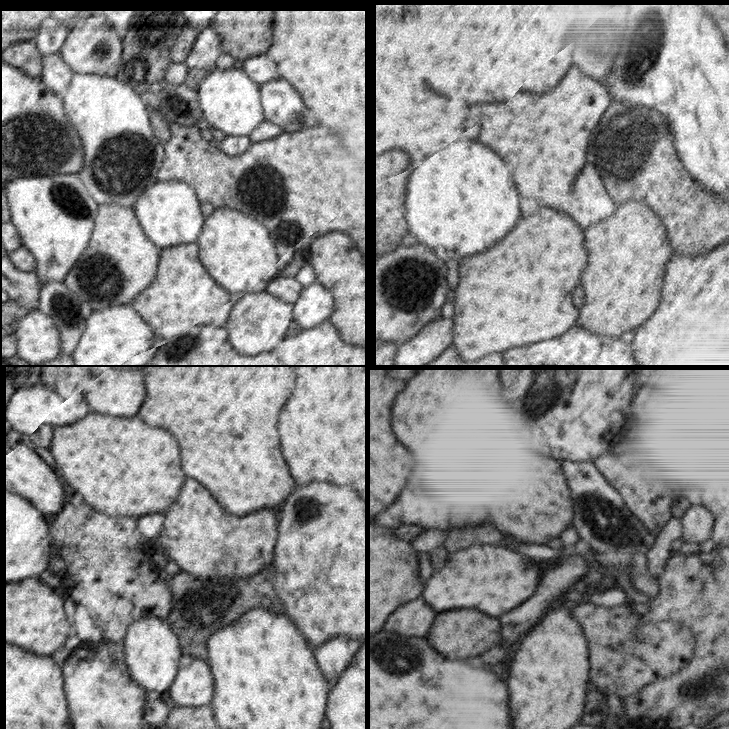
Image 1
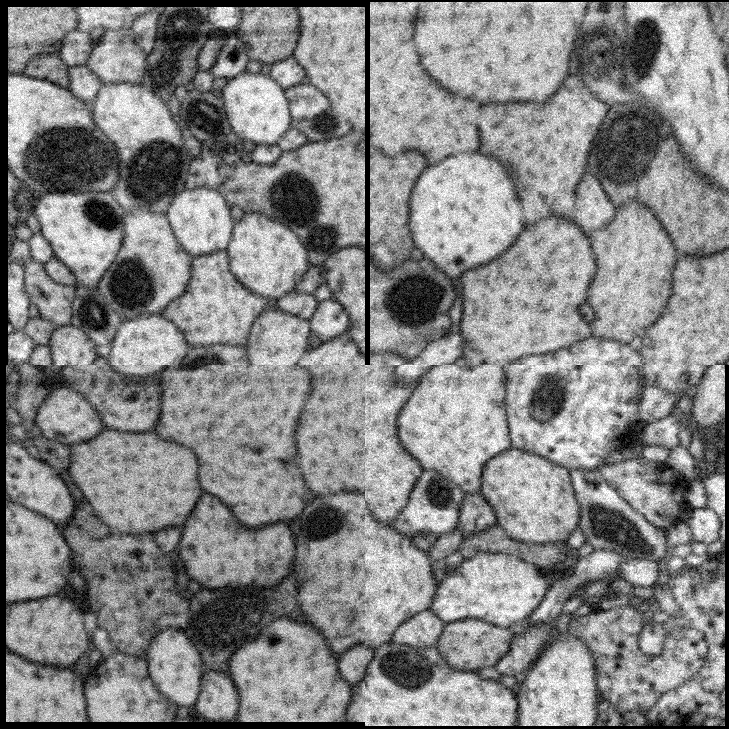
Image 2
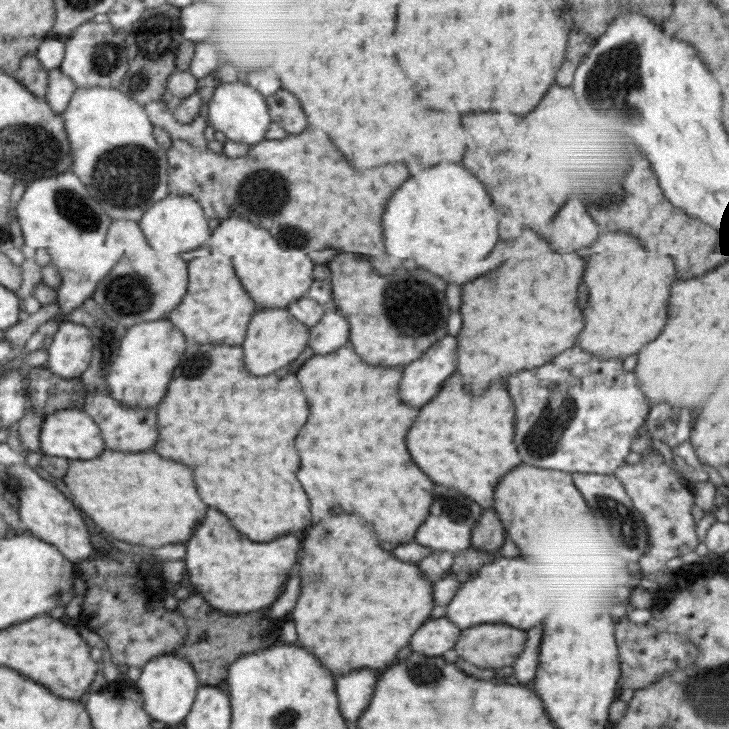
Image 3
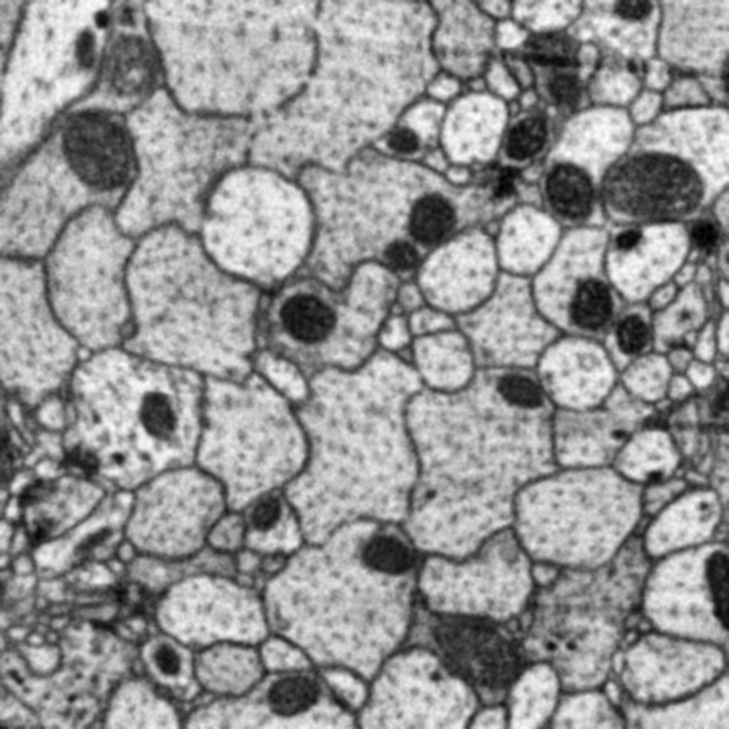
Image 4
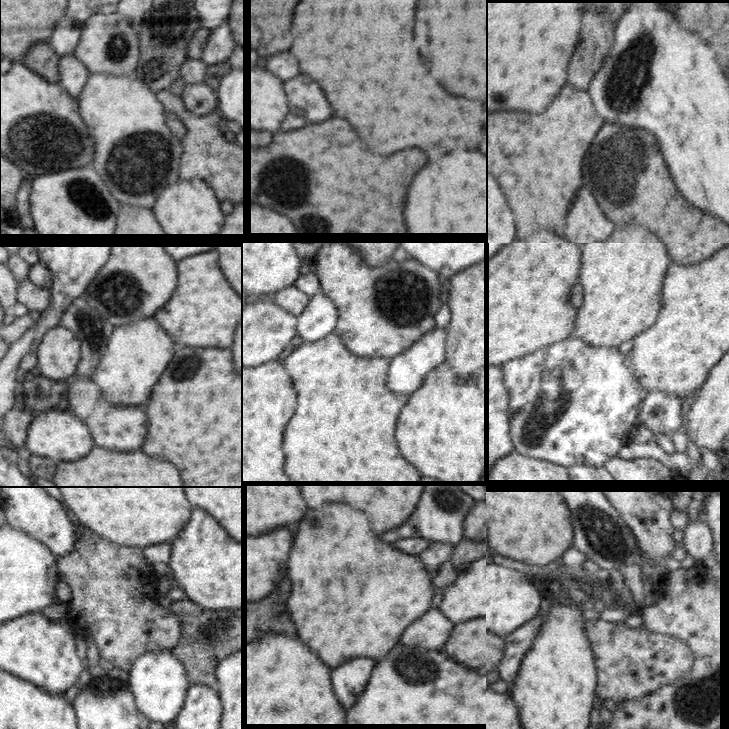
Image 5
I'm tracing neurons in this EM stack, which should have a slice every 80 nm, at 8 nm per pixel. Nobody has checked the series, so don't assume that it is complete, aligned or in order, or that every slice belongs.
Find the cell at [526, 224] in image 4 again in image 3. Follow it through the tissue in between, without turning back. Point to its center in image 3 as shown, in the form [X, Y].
[177, 224]

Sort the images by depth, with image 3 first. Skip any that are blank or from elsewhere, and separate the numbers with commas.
3, 5, 1, 2, 4

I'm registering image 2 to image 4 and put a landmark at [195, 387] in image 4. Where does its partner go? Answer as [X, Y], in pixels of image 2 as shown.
[515, 365]

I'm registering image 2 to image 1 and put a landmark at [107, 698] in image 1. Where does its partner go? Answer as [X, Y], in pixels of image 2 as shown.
[129, 717]

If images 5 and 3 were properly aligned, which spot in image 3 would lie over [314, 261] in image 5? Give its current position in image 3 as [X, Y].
[328, 267]

